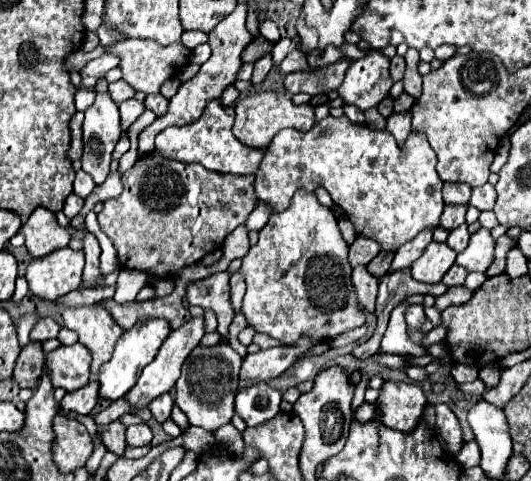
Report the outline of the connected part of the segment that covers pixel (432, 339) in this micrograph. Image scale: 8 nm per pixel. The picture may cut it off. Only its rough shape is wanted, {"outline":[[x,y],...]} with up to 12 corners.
{"outline":[[438,326],[427,333],[423,345],[428,348],[446,337],[446,327]]}

